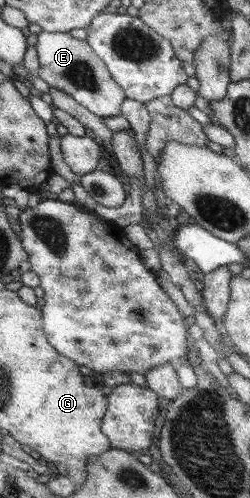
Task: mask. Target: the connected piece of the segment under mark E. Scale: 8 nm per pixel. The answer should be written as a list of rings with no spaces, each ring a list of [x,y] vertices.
[[[45,29],[38,37],[36,46],[42,63],[40,77],[45,82],[73,95],[79,103],[101,117],[117,117],[122,114],[123,103],[128,98],[127,92],[113,76],[107,62],[87,40],[78,40],[70,32],[51,33]]]

